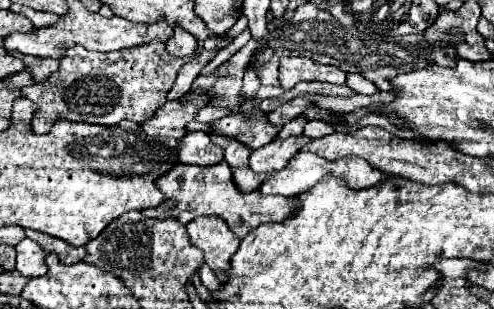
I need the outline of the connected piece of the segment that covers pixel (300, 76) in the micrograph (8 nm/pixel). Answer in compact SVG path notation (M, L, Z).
M283 56L279 70L281 70L279 82L283 88L293 88L301 80L345 84L345 72L343 70L339 70L335 66L325 66L325 64L313 64L311 60L305 60L305 58Z

